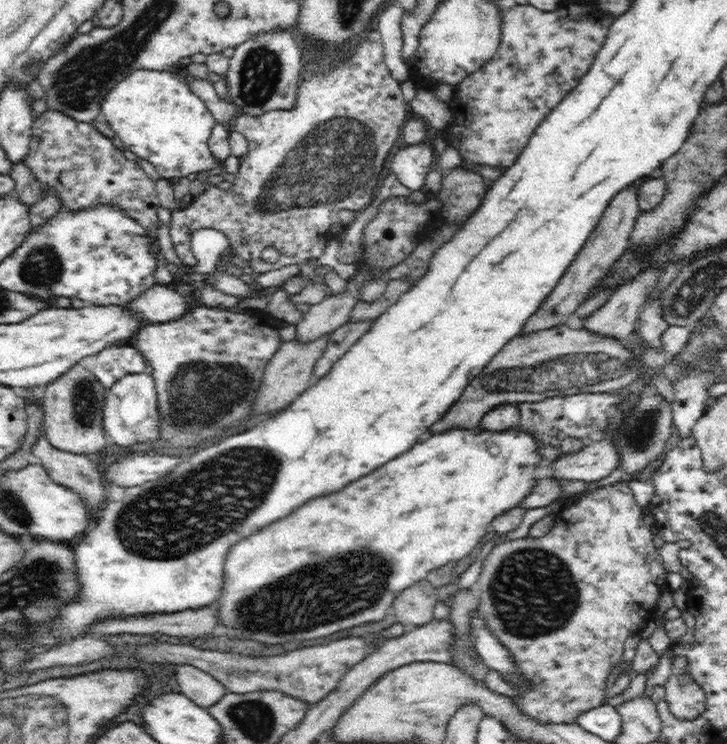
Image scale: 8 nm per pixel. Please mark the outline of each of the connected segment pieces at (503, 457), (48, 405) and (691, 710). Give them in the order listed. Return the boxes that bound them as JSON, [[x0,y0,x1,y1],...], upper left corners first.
[[218,425,544,644],[43,363,109,453],[664,671,704,721]]

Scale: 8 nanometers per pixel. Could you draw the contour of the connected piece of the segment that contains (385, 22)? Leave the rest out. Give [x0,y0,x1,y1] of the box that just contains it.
[378,4,409,82]

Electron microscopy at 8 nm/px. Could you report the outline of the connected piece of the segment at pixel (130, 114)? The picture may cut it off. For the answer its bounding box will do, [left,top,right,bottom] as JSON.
[101,70,216,182]

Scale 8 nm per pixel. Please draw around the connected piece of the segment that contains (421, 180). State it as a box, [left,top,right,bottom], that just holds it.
[387,141,435,192]

